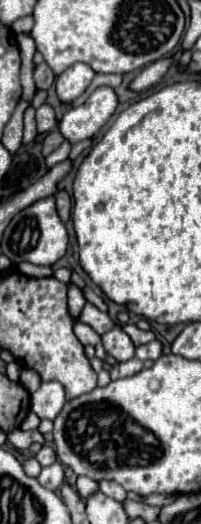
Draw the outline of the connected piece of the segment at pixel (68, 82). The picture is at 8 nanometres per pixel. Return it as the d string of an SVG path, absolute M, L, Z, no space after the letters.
M84 62L72 64L68 70L64 70L56 78L58 98L62 102L72 102L74 98L78 98L88 88L92 78L94 78L94 70L88 64L84 64Z

